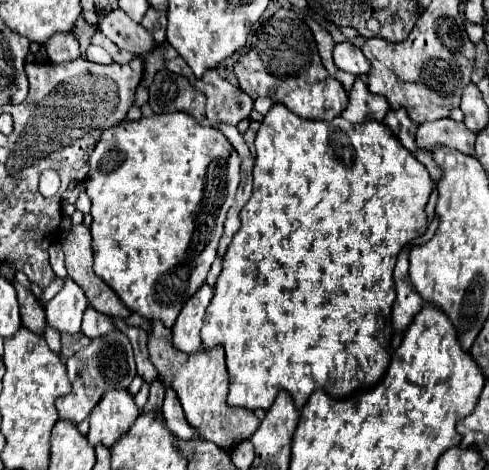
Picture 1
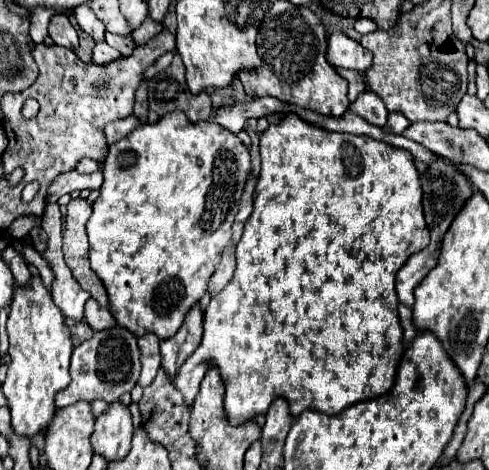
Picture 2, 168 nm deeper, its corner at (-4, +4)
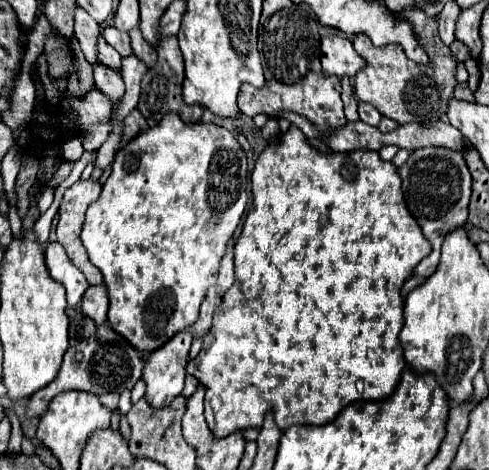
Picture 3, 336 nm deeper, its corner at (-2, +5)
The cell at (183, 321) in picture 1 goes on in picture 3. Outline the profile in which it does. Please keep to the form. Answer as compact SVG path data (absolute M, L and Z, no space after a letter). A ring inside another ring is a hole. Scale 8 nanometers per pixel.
M181 331L145 359L141 379L147 385L145 399L153 409L167 407L177 395L181 395L191 343L191 333Z

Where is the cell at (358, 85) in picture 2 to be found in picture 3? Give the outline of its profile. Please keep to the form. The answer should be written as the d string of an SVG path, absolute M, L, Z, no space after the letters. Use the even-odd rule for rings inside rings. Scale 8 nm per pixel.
M343 77L343 79L341 79L341 99L343 99L343 105L345 105L345 117L347 117L347 121L359 121L357 101L355 101L355 97L353 97L349 77Z

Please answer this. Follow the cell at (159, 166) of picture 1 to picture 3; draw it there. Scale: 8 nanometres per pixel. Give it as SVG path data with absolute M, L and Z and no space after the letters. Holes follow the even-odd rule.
M167 113L155 127L143 131L133 141L129 141L117 153L115 163L113 163L113 173L105 181L99 199L93 201L93 205L89 205L87 219L85 219L83 233L81 233L81 241L89 253L89 259L95 267L101 269L107 291L109 291L109 311L107 311L109 325L121 337L125 337L135 349L147 351L147 353L165 345L175 333L191 327L199 317L199 307L207 295L207 289L211 285L215 285L215 281L217 281L219 263L225 255L225 249L227 249L231 235L235 233L235 229L243 217L245 205L247 205L247 159L245 159L245 153L243 153L239 141L227 129L217 127L213 123L189 123L187 125L175 113Z

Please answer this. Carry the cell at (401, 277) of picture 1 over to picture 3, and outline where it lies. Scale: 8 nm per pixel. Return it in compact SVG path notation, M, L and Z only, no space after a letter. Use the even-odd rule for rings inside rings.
M423 147L415 149L409 159L397 169L401 177L401 189L405 195L407 209L417 219L423 235L431 241L433 251L415 267L413 275L431 277L439 265L441 243L447 233L459 229L467 223L467 205L471 199L471 173L465 165L461 151L445 147Z

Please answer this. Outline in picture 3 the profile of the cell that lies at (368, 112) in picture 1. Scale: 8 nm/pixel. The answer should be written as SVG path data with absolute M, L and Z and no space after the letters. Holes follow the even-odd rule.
M359 103L359 117L363 123L369 123L373 127L377 127L381 121L381 113L369 103Z

